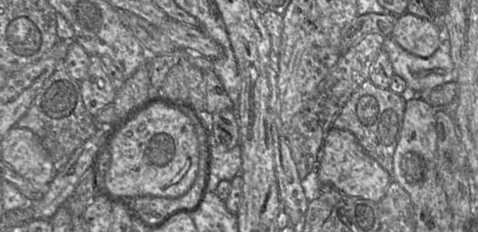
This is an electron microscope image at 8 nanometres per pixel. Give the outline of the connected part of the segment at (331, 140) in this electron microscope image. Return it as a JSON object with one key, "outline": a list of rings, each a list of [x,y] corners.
{"outline":[[[335,127],[326,134],[315,171],[323,188],[334,188],[343,194],[375,203],[385,196],[392,180],[390,173],[363,149],[352,132]]]}

